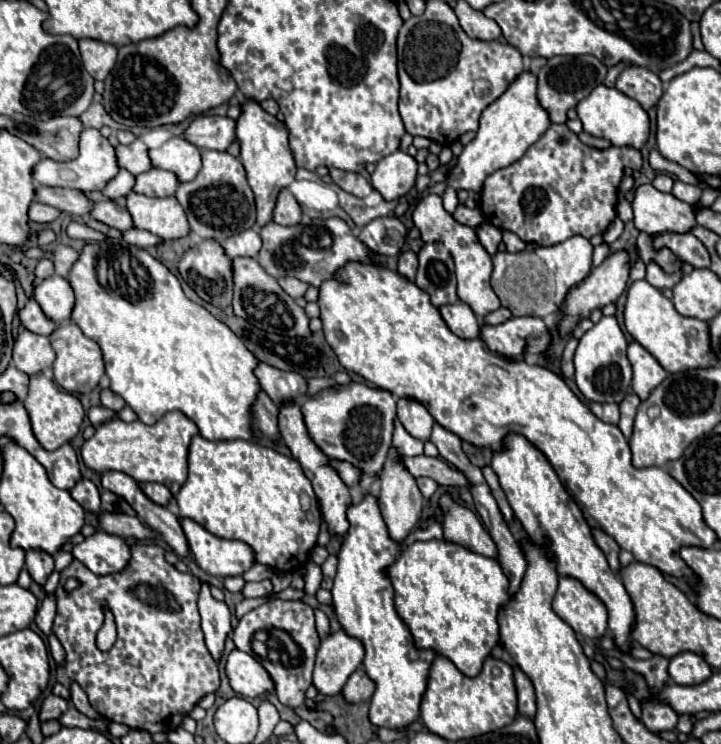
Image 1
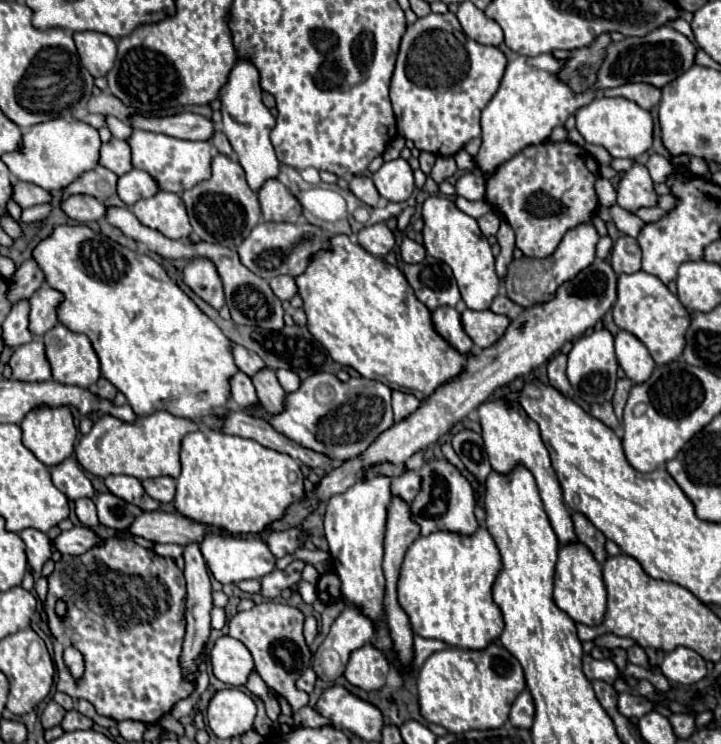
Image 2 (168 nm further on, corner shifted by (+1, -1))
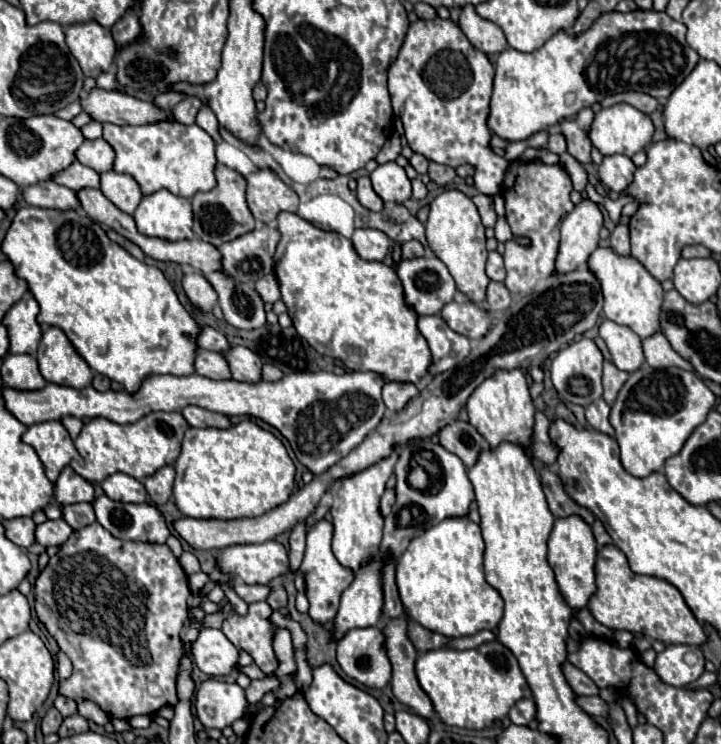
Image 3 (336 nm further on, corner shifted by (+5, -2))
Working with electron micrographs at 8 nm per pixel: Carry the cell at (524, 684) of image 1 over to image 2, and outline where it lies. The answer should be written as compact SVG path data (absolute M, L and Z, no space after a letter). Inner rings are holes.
M523 690L517 700L513 702L511 706L511 724L517 726L517 728L531 728L533 724L533 714L535 714L535 704L533 704L533 698L529 694L529 690Z

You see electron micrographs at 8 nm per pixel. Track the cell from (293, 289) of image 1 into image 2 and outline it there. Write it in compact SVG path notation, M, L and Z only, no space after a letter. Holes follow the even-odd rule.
M275 276L269 284L279 300L291 300L297 294L297 284L291 276Z

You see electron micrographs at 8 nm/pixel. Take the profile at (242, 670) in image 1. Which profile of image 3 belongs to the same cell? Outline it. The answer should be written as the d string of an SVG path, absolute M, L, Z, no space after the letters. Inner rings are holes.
M201 627L201 633L191 643L191 653L195 665L211 677L227 675L239 659L239 649L229 645L229 639L221 629L213 627Z

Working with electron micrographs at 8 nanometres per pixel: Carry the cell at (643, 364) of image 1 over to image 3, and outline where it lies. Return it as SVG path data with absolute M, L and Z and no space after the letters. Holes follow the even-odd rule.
M605 319L599 325L599 337L607 343L611 359L619 369L631 373L637 371L639 365L645 361L641 339L629 327Z

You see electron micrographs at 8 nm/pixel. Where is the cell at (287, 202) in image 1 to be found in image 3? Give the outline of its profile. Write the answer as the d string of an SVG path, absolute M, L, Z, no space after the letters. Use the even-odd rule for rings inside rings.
M259 169L255 173L249 173L247 177L247 205L257 221L273 223L277 213L289 211L295 213L299 205L297 193L285 185L275 171L271 169Z

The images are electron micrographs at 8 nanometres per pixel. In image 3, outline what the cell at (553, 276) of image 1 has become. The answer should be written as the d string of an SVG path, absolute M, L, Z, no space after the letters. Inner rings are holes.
M581 199L561 223L561 247L555 263L559 273L575 271L577 265L587 263L599 243L601 227L603 215L599 205L591 199Z

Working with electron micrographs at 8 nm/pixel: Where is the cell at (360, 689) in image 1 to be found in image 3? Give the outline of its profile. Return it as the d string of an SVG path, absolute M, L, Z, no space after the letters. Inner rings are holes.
M379 627L351 629L337 641L337 661L355 681L371 689L383 689L391 679L385 635Z

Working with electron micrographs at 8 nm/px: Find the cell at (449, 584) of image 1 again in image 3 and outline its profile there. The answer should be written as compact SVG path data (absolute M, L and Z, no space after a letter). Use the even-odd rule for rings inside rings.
M467 515L447 517L411 539L407 551L397 559L395 579L403 607L425 629L447 637L475 635L483 629L497 629L503 617L503 601L483 575L485 543L481 529Z

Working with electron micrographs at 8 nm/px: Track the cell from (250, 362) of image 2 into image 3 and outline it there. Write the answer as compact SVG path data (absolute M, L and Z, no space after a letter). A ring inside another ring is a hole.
M201 327L201 333L197 337L197 345L201 349L209 349L209 351L217 351L217 353L223 353L231 347L231 343L223 337L223 333L215 331L213 327Z

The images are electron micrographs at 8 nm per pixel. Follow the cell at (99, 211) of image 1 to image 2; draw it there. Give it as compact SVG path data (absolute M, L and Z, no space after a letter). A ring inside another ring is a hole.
M79 194L79 196L69 196L69 198L61 204L61 210L63 210L69 218L85 224L85 222L103 220L103 218L105 218L105 212L107 212L107 206L105 206L103 202L99 202L97 198L93 198L93 196L83 196L83 194Z

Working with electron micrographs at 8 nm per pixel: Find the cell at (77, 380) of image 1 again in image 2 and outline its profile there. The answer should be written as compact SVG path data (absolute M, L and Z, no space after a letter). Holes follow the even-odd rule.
M57 324L55 328L51 328L45 336L45 350L47 350L47 360L51 364L53 370L53 380L59 384L69 384L69 386L79 386L79 388L89 388L93 386L99 376L101 376L101 368L99 368L99 358L89 342L89 338L85 334L75 334L69 328L65 328L63 324Z

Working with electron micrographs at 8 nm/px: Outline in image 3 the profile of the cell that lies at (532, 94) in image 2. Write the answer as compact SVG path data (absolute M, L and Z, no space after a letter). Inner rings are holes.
M607 11L601 13L593 25L583 31L581 35L573 35L571 31L557 31L541 49L533 53L521 53L517 49L505 49L499 53L495 65L495 83L491 95L491 115L489 115L489 129L507 139L507 141L523 141L537 131L549 129L557 125L567 115L577 115L581 109L601 103L607 95L623 93L631 89L631 73L633 73L633 91L649 93L657 99L667 99L677 85L695 69L699 55L689 47L685 41L685 25L671 19L667 13L659 11Z

